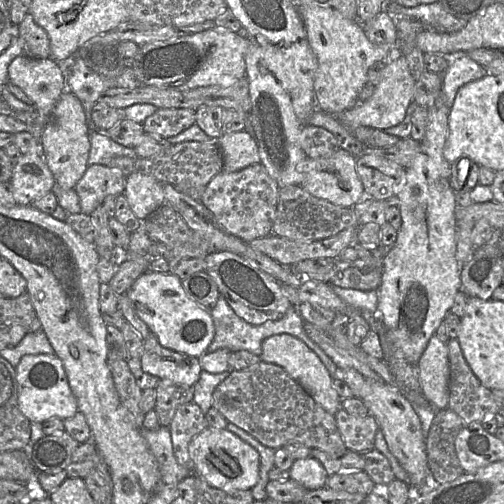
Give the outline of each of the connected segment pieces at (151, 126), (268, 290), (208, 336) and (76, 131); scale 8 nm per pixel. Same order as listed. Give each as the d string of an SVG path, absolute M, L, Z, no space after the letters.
M158 108L142 123L145 133L163 138L176 136L196 123L196 112L190 108Z
M215 251L205 258L205 271L216 283L219 293L244 321L259 325L278 320L293 307L281 289L281 283L263 272L254 262L227 251Z
M145 271L133 282L126 294L137 315L162 347L197 358L207 352L215 334L213 319L209 312L186 295L179 277L169 271Z
M65 91L58 100L50 119L43 130L42 147L46 164L61 189L74 189L82 178L90 152L90 128L80 100L70 91Z

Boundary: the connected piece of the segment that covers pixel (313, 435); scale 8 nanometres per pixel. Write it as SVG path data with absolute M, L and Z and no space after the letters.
M260 361L242 370L232 370L215 388L212 407L228 423L236 425L273 450L292 443L329 453L343 453L347 449L334 415L323 409L298 382L276 364Z

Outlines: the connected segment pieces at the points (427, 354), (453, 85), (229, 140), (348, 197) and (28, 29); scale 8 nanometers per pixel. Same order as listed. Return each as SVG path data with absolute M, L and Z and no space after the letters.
M434 334L417 363L421 393L437 410L448 408L450 365L447 344Z
M464 51L441 54L448 63L442 74L442 103L450 110L457 91L465 84L487 75L486 67L472 60Z
M246 130L222 134L217 140L223 159L223 170L236 172L260 163L256 139Z
M339 148L328 158L306 158L305 179L301 187L313 196L338 206L354 207L364 197L363 183L357 172L357 158Z
M28 13L19 28L19 44L23 54L34 59L51 57L50 39L47 32L39 26Z

